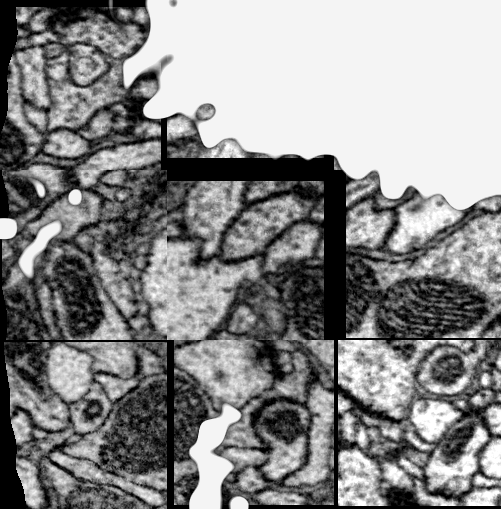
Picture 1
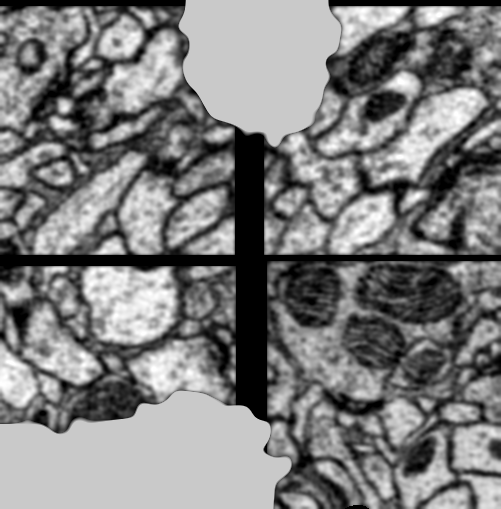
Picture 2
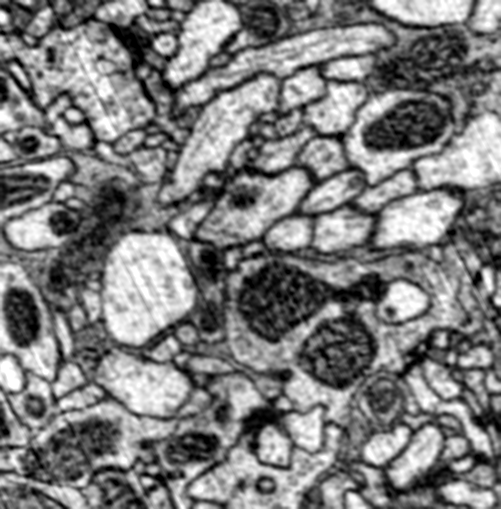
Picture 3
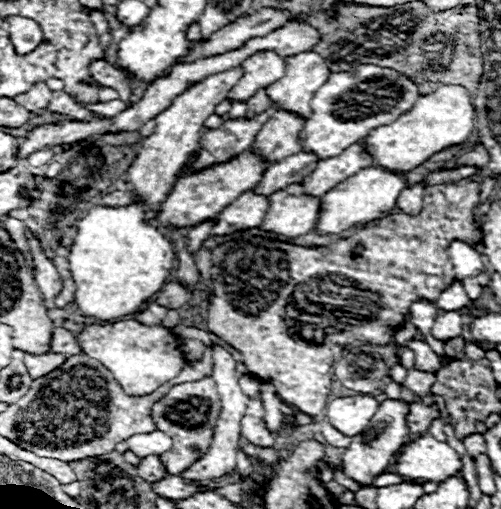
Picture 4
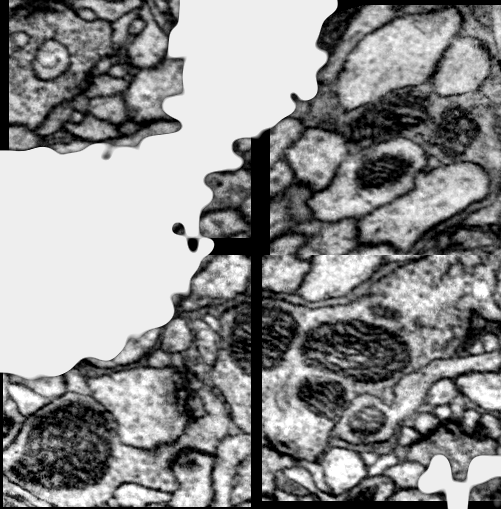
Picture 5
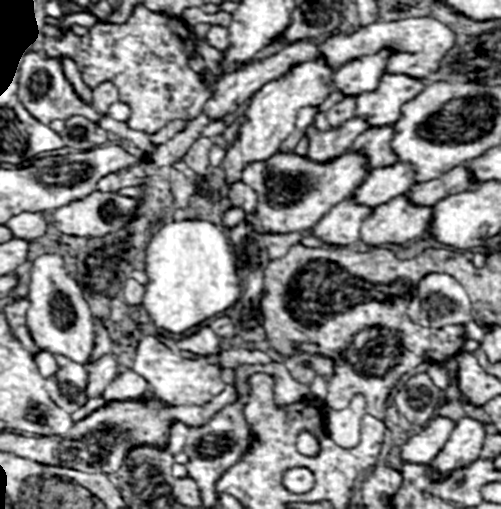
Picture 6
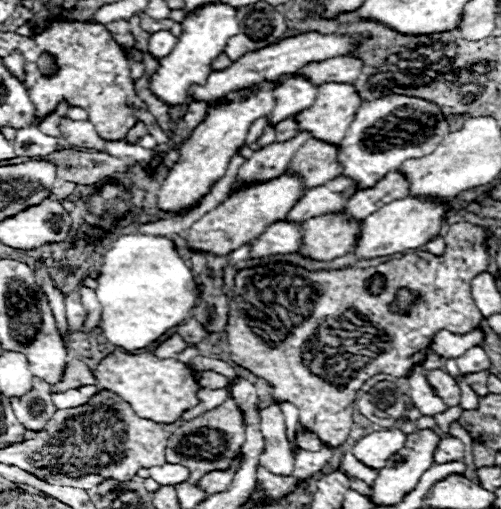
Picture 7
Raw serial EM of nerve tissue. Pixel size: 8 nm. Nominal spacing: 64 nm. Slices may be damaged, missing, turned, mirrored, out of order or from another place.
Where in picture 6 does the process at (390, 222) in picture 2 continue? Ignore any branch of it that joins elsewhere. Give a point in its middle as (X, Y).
(465, 220)

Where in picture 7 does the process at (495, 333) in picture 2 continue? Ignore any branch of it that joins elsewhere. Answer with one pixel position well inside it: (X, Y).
(474, 360)

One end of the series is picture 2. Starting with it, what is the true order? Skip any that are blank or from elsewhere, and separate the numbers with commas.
2, 5, 1, 4, 7, 3, 6

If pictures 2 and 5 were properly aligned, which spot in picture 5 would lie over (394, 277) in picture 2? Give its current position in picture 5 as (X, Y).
(351, 331)

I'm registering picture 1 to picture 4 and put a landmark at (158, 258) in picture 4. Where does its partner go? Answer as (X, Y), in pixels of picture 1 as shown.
(223, 287)

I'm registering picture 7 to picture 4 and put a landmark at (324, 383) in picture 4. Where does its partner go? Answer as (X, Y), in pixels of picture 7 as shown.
(347, 417)

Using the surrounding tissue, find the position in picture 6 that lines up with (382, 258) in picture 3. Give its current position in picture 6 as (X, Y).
(424, 256)

